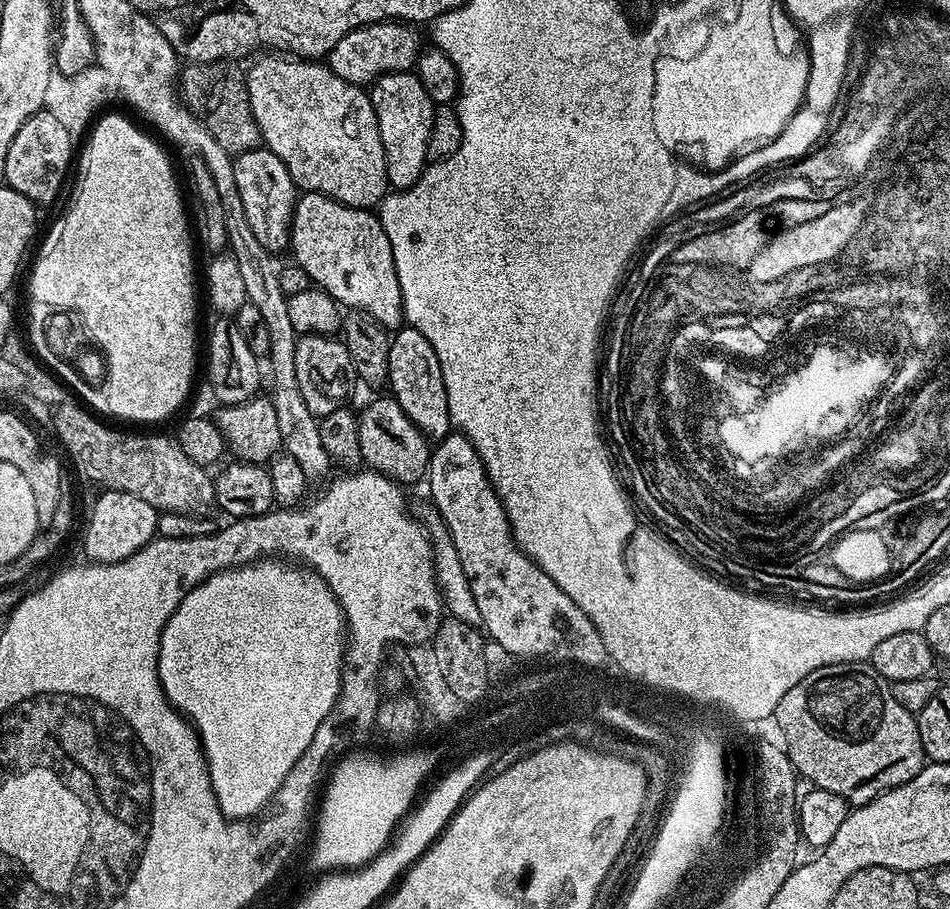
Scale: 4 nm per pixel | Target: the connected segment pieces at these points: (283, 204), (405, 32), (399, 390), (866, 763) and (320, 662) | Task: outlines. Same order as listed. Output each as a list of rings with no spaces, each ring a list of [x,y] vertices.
[[[266,147],[239,153],[233,159],[234,182],[242,194],[243,209],[254,235],[271,254],[289,247],[292,238],[292,212],[296,209],[298,189],[290,178],[286,166]]]
[[[395,20],[355,28],[342,38],[342,42],[338,42],[338,46],[334,46],[334,50],[328,52],[328,69],[338,74],[338,78],[346,78],[346,82],[361,86],[371,85],[387,72],[411,72],[417,67],[422,51],[420,36],[415,31],[419,32],[411,23]]]
[[[404,326],[391,337],[390,374],[387,387],[393,400],[406,410],[406,418],[418,426],[418,430],[429,441],[439,442],[453,431],[450,418],[450,406],[446,402],[446,382],[442,382],[442,366],[438,366],[438,354],[434,354],[434,346],[418,334],[411,326]]]
[[[871,662],[831,664],[830,666],[822,666],[818,670],[806,674],[806,678],[802,678],[802,682],[798,682],[798,686],[790,686],[790,690],[786,690],[786,694],[782,694],[774,717],[774,723],[780,727],[780,732],[784,735],[784,740],[782,739],[783,747],[788,753],[788,757],[792,760],[793,766],[796,767],[797,773],[803,779],[805,776],[810,782],[809,785],[821,788],[822,790],[830,790],[834,794],[838,794],[843,800],[847,800],[849,805],[852,806],[869,804],[875,796],[881,796],[892,788],[897,788],[906,782],[910,782],[910,778],[914,778],[924,769],[926,757],[916,722],[917,717],[913,713],[908,712],[906,706],[898,706],[898,698],[894,698],[891,683],[881,678],[878,670],[874,670]]]
[[[276,558],[273,564],[243,564],[228,568],[224,572],[215,572],[206,577],[201,584],[185,592],[182,602],[178,602],[178,610],[170,614],[160,635],[156,669],[164,697],[187,719],[200,737],[204,760],[208,763],[208,777],[223,816],[230,820],[242,820],[255,817],[267,809],[273,794],[282,786],[286,774],[290,774],[290,770],[300,761],[302,754],[306,754],[306,746],[310,746],[318,726],[328,717],[340,696],[345,647],[346,619],[341,599],[336,594],[328,595],[328,589],[324,588],[324,584],[321,584],[316,576],[309,575],[308,570],[299,563]]]

